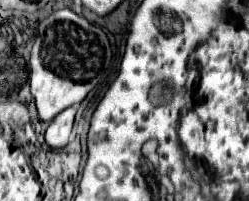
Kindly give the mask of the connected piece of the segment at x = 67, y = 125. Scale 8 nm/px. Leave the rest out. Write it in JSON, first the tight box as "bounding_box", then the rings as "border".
{"bounding_box":[45,108,75,148],"border":[[[67,108],[61,114],[57,114],[51,122],[49,128],[45,130],[45,142],[51,148],[63,148],[69,142],[69,134],[73,128],[73,118],[75,118],[75,108]]]}

